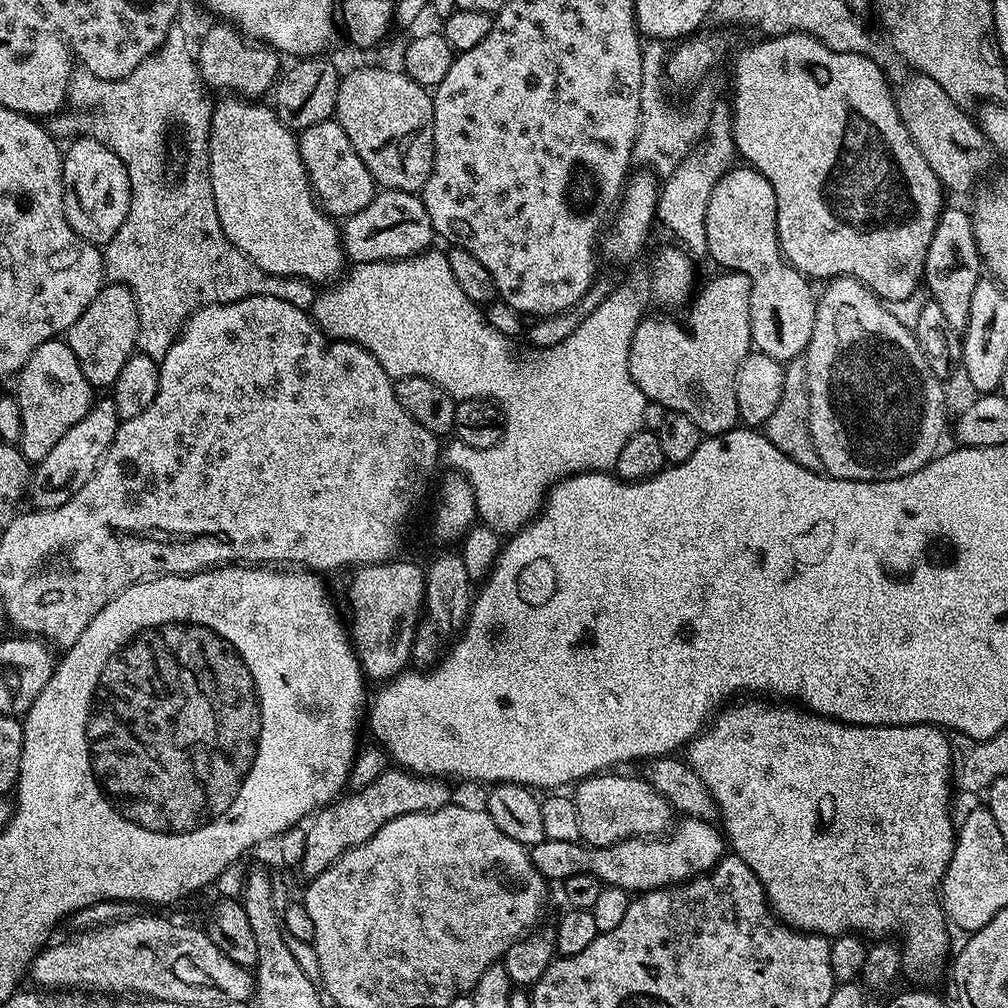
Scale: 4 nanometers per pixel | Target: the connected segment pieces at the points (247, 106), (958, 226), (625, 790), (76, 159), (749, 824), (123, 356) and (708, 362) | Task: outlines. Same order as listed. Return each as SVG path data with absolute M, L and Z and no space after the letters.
M224 98L221 104L217 103L212 109L212 125L210 126L210 138L208 139L208 161L210 162L210 190L214 190L214 210L218 210L218 222L222 222L222 230L228 241L233 244L254 266L271 276L296 276L312 284L329 283L340 273L339 270L346 264L342 232L337 221L329 216L318 203L318 197L312 190L312 183L308 180L308 171L302 162L300 142L297 133L288 128L276 116L275 107L264 105L264 102L253 102L248 98Z
M945 207L938 218L938 226L934 230L934 238L930 238L930 250L926 252L924 263L923 287L928 287L927 295L944 311L946 322L953 330L960 334L968 327L970 322L970 302L974 299L974 286L982 279L982 261L980 251L976 245L976 235L972 225L972 217L960 208Z
M597 774L587 776L579 781L574 788L574 799L578 806L578 830L580 840L590 848L609 848L620 844L624 840L635 840L637 838L659 838L673 827L674 810L666 802L650 782L646 782L643 775L636 776L612 776L616 774Z
M77 137L69 144L71 144L70 148L66 148L63 155L64 213L71 228L79 237L91 244L103 246L112 240L129 212L129 174L126 173L122 160L100 140L92 137Z
M744 698L741 704L729 703L721 707L710 723L687 745L686 762L706 782L706 790L720 807L722 832L731 851L762 882L768 905L790 928L798 932L814 932L818 936L835 938L849 934L863 934L865 937L888 938L891 932L904 931L902 943L902 964L912 972L932 972L949 959L948 928L938 889L950 866L950 858L956 845L957 825L952 824L952 788L954 792L954 748L941 729L930 724L889 724L882 728L865 724L843 724L809 712L803 706L792 702L773 702L768 698Z
M105 283L100 293L82 310L78 322L70 326L66 333L66 343L78 358L82 374L86 374L86 382L90 382L93 389L111 389L112 384L126 366L128 359L137 351L138 338L138 306L134 294L125 284Z
M725 271L720 275L724 276L714 277L701 292L699 289L695 293L684 324L676 320L663 320L660 316L649 315L641 319L628 351L630 378L634 378L644 397L651 403L662 405L669 412L686 414L686 418L690 418L690 422L694 422L705 437L717 436L737 427L740 418L736 397L738 366L742 366L754 348L750 330L750 278L744 272Z

